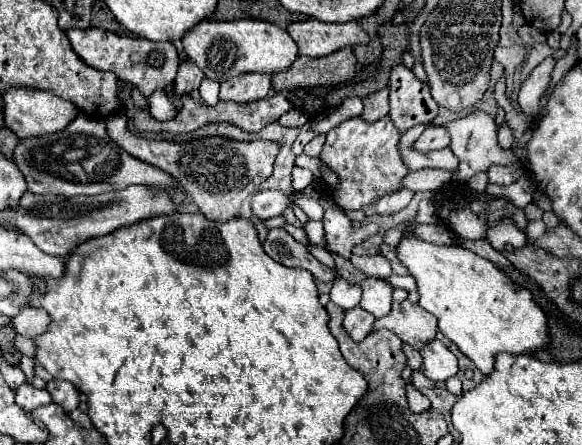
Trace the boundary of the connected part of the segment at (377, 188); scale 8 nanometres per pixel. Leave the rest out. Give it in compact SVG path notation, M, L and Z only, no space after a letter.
M389 116L371 124L361 118L351 118L337 124L327 132L327 140L319 158L331 172L337 174L339 182L331 186L323 184L323 180L317 180L317 184L321 184L321 190L325 190L323 196L331 198L341 210L361 210L387 194L403 190L403 178L409 170L401 158L399 140L401 132L393 126Z

